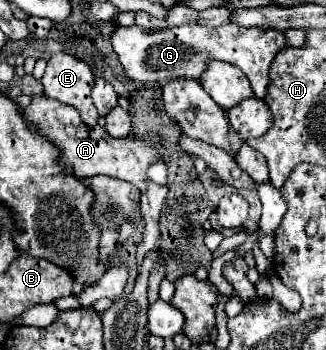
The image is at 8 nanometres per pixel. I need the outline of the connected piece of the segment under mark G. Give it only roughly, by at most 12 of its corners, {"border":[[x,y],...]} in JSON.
{"border":[[197,24],[115,26],[131,80],[199,80],[209,58],[235,64],[263,98],[283,32]]}

